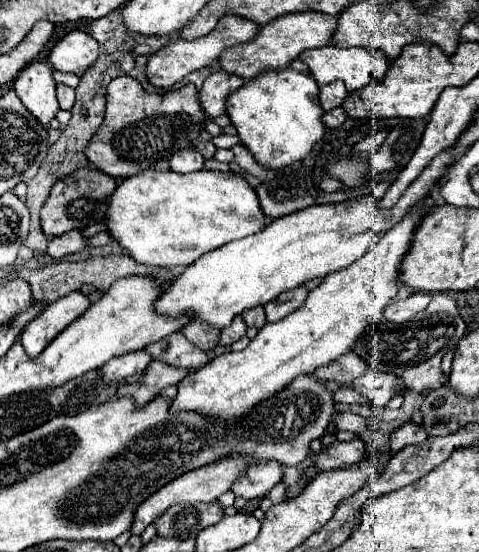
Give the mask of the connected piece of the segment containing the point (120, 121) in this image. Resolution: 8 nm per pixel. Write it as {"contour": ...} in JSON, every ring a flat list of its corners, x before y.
{"contour":[[125,74,125,76,115,78,107,86,105,120,101,124,101,130,97,130,97,134,89,142,85,154,91,160,91,164,95,164,105,174,109,174,113,178,129,178,131,174,137,174,141,170,149,170,149,166,153,168,157,162,165,160,165,150,167,150,167,160,169,160,177,150,197,146,197,138,201,142,201,132,205,130,205,122,207,122,207,116,201,110,199,94,197,94,197,88,193,84,185,86,181,90,167,92,167,94,149,94,147,90,143,90,139,80]]}

